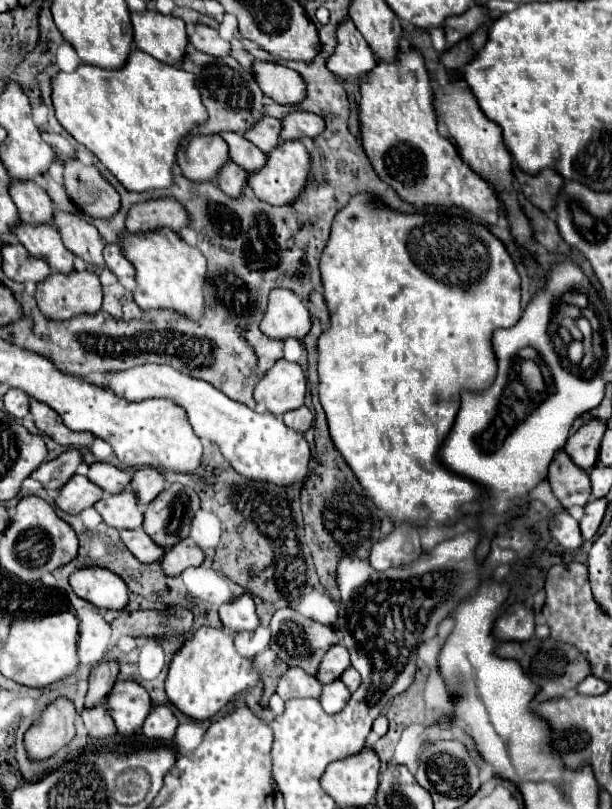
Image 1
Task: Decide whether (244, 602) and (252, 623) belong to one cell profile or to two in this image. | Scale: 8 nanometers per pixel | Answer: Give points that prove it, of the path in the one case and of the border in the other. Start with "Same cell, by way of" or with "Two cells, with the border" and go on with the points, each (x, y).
Same cell, by way of (247, 613)

